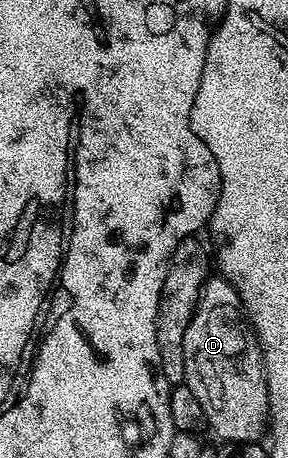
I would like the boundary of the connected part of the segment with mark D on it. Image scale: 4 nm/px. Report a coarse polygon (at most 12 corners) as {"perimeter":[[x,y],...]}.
{"perimeter":[[209,277],[184,382],[224,442],[270,426],[260,344],[239,289]]}

